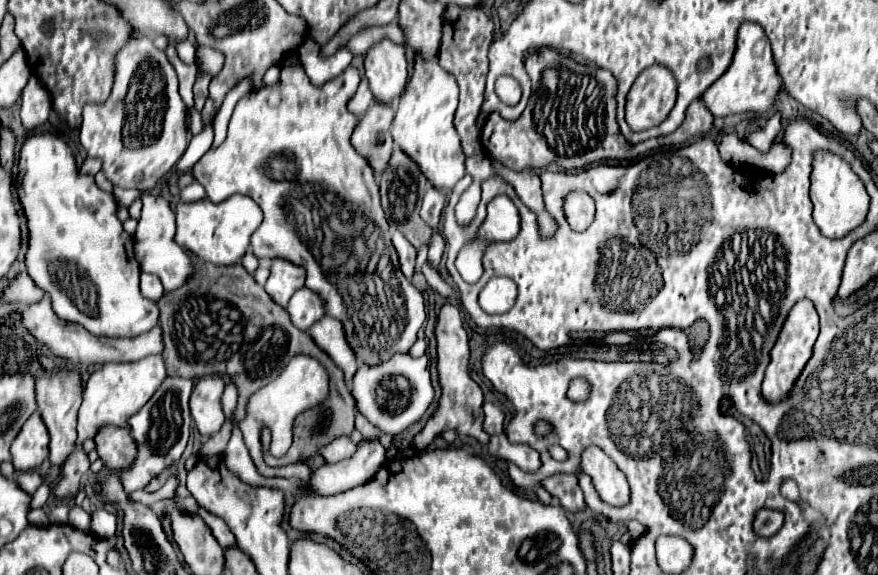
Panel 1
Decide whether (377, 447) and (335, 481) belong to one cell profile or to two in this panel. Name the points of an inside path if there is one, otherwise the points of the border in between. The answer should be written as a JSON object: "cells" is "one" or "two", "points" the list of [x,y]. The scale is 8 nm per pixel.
{"cells":"one","points":[[375,456],[359,473]]}

